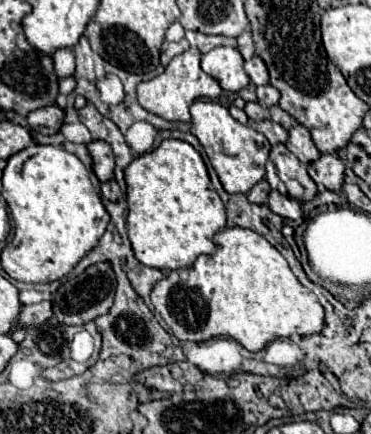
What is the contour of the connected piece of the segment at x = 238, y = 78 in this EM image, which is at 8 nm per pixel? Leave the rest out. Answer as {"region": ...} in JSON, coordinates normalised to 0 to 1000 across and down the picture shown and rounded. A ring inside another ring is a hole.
{"region":[[[593,106],[544,124],[539,157],[561,175],[588,184],[598,207],[642,212],[674,194],[674,180],[663,180],[663,166],[658,166],[658,138],[636,111]]]}

